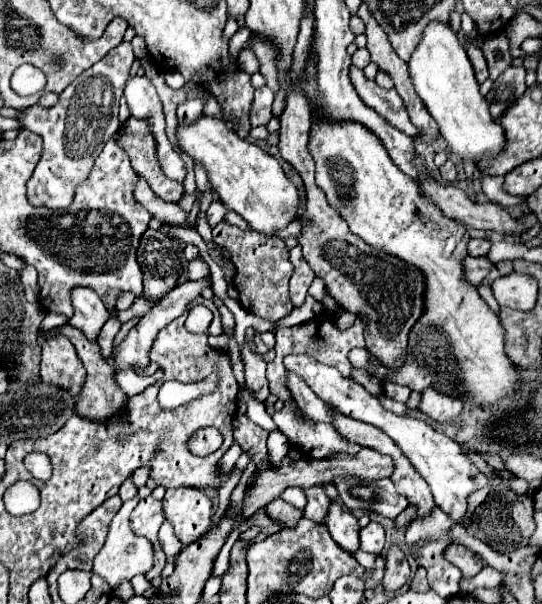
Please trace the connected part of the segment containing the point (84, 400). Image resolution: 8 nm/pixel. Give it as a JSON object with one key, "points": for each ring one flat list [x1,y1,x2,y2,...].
{"points":[[70,324,50,330,50,336,54,336,54,334,64,334,68,340,72,340,84,368,88,370,88,378,86,378,86,384,84,384,84,388,80,392,80,400,78,400,78,414,88,420,110,420,110,416,114,416,114,412,118,412,118,408,122,408,122,404,126,404,128,396,122,392,120,386,116,386,116,382,112,378,112,368,106,364,106,360,100,354,100,346,90,342,80,330,72,328]]}

